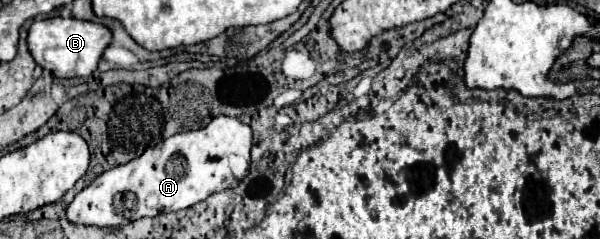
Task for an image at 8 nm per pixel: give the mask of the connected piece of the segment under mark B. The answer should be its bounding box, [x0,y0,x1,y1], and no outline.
[28,16,112,78]

